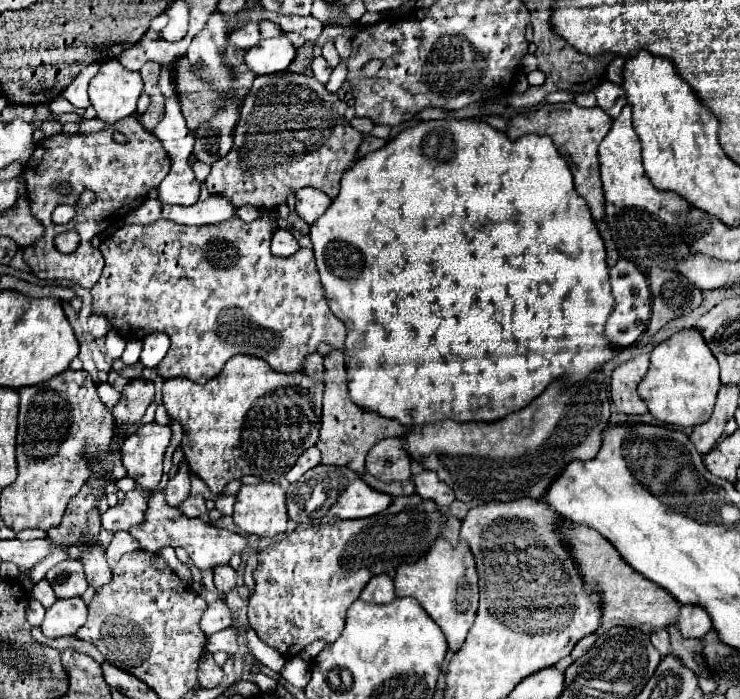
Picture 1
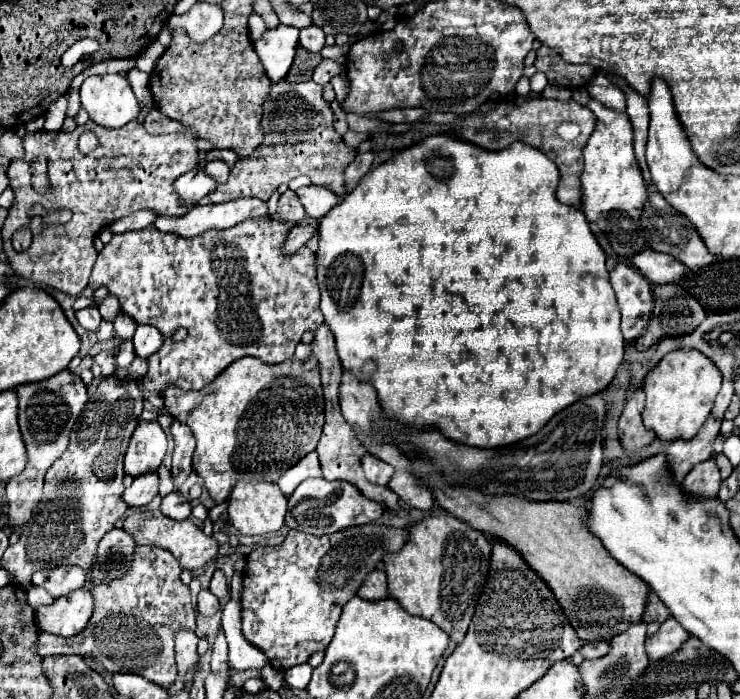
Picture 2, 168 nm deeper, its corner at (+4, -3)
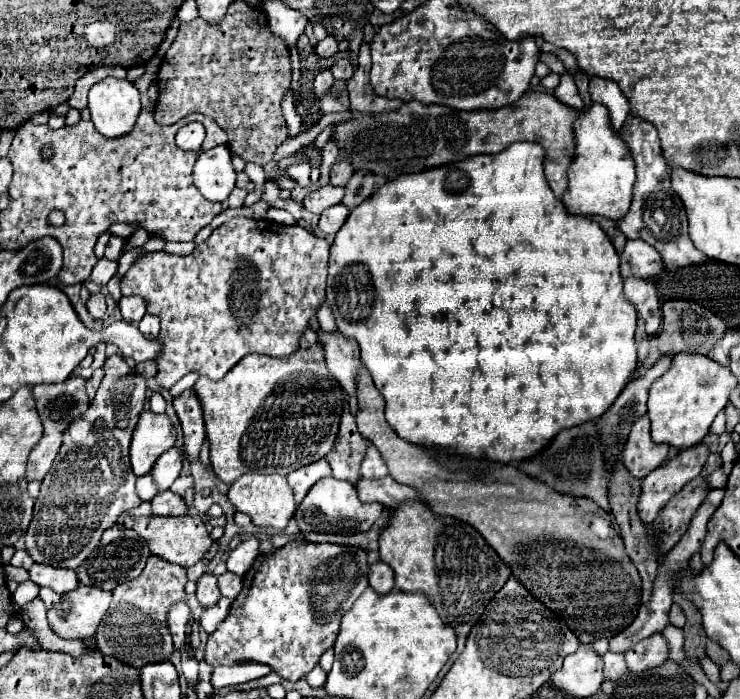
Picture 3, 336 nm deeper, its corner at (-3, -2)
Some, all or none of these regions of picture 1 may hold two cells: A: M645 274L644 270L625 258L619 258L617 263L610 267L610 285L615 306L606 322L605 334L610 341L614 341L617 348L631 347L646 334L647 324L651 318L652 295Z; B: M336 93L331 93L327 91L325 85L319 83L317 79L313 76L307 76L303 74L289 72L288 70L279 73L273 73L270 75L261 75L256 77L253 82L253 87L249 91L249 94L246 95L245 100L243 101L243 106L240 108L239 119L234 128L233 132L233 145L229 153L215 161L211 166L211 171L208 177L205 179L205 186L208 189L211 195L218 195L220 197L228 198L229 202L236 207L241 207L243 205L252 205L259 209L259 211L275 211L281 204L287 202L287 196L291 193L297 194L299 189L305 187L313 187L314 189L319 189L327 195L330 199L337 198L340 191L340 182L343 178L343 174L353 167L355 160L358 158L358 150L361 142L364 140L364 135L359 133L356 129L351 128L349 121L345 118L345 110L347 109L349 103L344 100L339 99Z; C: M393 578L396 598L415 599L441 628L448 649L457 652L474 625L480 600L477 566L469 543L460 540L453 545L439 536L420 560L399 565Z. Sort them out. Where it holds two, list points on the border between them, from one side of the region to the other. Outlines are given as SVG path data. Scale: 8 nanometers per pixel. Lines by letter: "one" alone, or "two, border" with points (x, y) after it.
A: one
B: one
C: one

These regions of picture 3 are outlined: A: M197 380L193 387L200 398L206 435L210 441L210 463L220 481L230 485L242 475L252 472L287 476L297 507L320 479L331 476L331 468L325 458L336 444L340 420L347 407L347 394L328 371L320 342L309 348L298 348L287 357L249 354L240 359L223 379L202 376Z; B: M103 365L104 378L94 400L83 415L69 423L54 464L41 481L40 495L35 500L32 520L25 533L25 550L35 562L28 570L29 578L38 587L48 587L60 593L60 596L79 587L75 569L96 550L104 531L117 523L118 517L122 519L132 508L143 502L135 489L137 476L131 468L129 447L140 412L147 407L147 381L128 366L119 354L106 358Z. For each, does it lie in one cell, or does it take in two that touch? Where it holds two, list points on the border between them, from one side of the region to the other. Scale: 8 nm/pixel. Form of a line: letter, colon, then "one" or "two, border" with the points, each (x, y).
A: two, border (324, 458), (319, 458), (307, 465), (301, 466), (287, 476)
B: two, border (35, 562), (67, 567), (74, 570)

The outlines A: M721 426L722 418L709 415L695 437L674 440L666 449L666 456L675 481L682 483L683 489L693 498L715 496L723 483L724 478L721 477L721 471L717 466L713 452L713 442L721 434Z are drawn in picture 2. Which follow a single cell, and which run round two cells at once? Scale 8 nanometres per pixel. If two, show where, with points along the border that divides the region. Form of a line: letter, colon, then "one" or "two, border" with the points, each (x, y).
A: two, border (713, 455), (697, 463), (683, 477), (682, 482)

